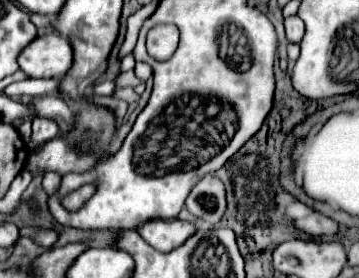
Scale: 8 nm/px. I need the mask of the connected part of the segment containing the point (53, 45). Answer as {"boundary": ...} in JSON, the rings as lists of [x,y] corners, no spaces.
{"boundary":[[[49,32],[29,42],[17,56],[17,64],[27,78],[61,78],[73,62],[67,38]]]}

